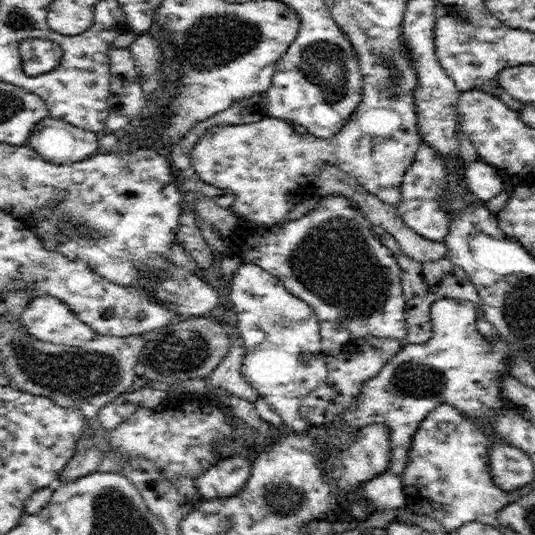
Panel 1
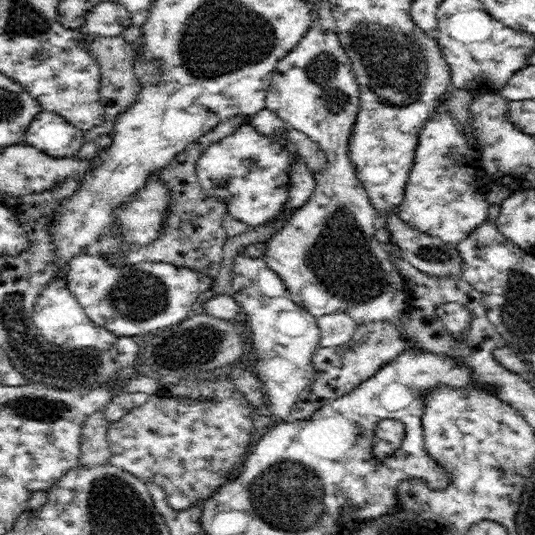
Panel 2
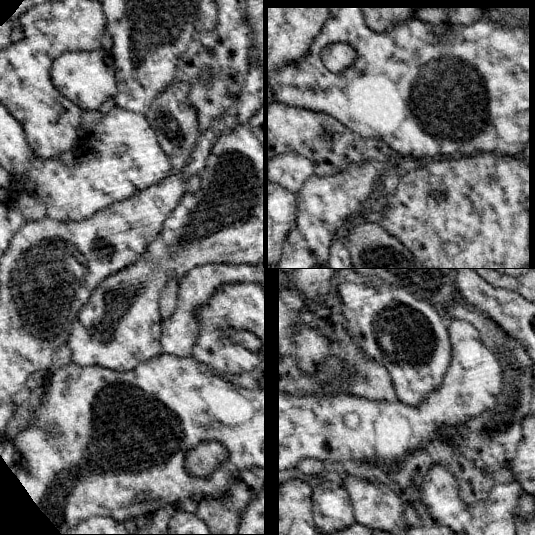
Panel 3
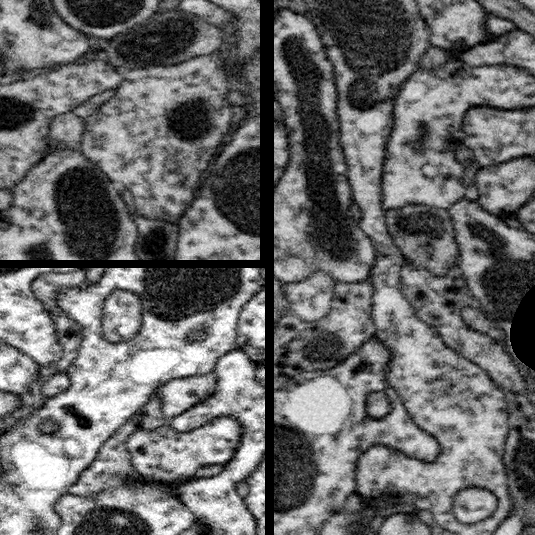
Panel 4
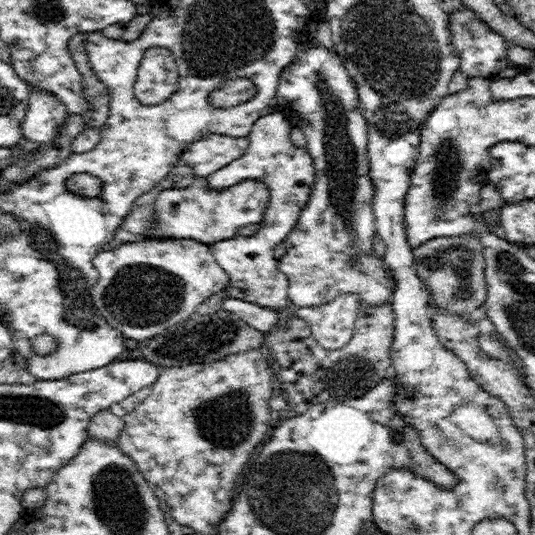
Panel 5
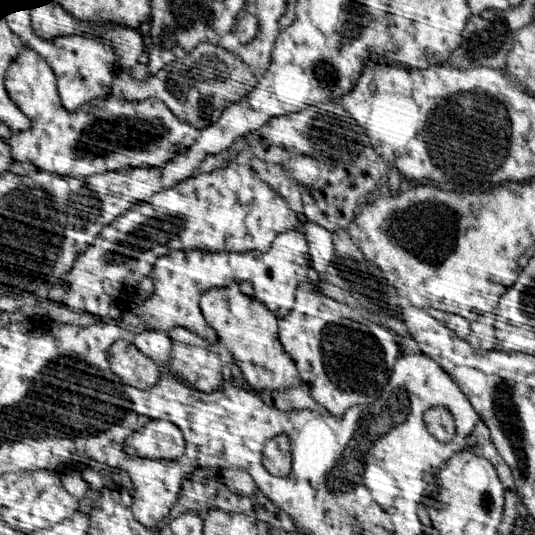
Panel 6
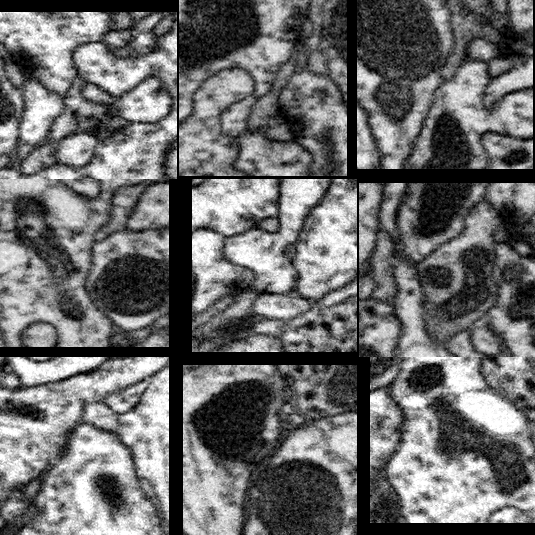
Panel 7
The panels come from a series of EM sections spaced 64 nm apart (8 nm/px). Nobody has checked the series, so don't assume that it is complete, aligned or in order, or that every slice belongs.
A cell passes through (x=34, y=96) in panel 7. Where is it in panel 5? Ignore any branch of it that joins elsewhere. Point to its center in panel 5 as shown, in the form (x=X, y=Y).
(x=46, y=114)

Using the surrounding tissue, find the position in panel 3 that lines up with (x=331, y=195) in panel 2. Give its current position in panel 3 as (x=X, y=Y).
(x=190, y=248)

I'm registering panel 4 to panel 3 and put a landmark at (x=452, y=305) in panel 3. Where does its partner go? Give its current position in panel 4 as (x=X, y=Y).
(x=98, y=52)

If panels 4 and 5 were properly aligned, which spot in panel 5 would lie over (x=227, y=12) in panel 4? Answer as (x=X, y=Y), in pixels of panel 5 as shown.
(x=264, y=315)

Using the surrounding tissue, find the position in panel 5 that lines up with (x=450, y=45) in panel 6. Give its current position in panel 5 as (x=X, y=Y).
(x=384, y=517)

